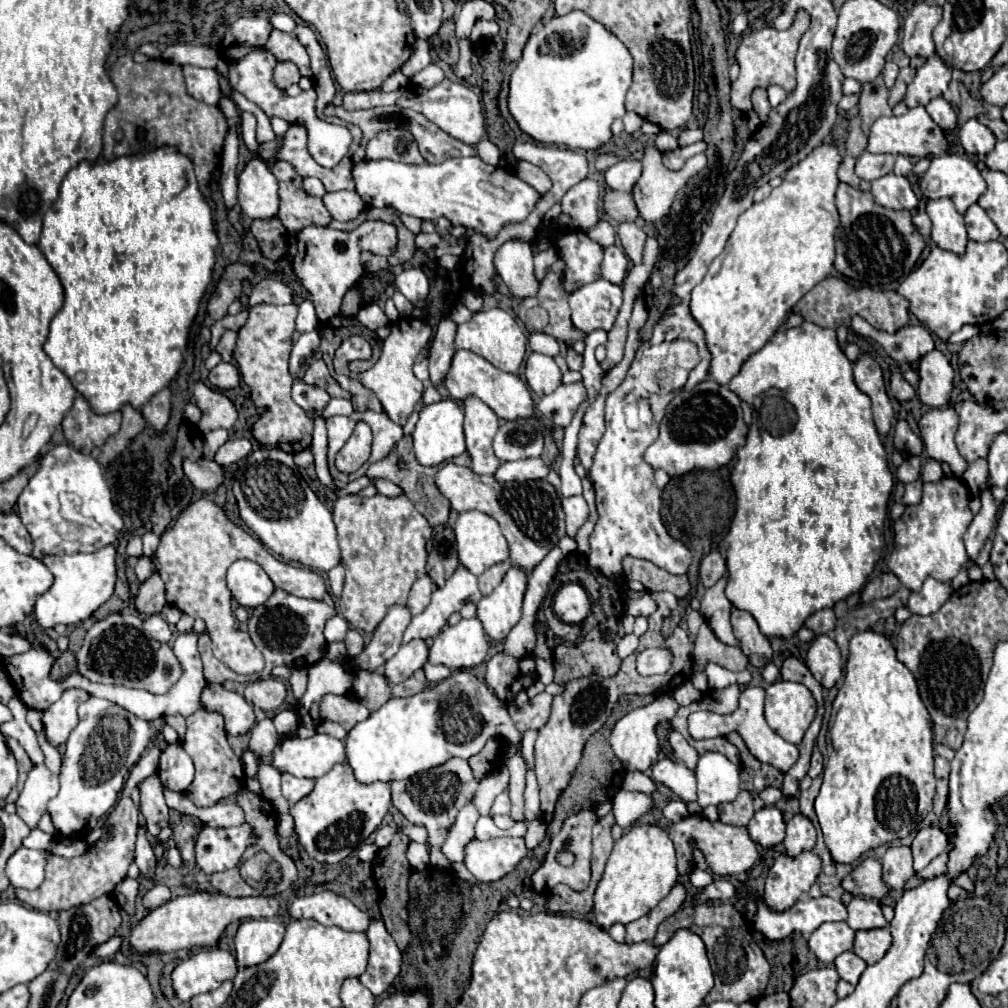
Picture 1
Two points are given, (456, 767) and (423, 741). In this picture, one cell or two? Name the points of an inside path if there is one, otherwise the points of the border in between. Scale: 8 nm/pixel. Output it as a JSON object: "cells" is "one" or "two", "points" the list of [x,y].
{"cells":"two","points":[[390,783],[396,780],[412,778],[412,776],[420,772],[441,766],[453,757],[463,758],[468,761]]}

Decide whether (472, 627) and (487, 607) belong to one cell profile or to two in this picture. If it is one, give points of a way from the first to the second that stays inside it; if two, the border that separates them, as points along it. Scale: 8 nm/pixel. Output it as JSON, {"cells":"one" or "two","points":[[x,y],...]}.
{"cells":"two","points":[[476,617],[478,617],[482,621],[482,624],[484,625],[484,630],[486,631],[487,637],[490,640]]}

